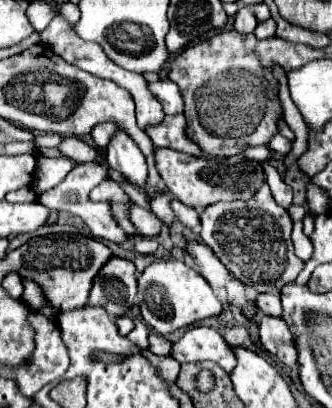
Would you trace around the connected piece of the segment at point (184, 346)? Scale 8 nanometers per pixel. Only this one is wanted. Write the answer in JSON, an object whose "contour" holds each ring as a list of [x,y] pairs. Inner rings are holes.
{"contour":[[[196,326],[190,328],[172,348],[172,356],[184,364],[184,362],[216,362],[224,372],[232,372],[236,366],[236,354],[232,346],[218,334],[214,328]]]}

